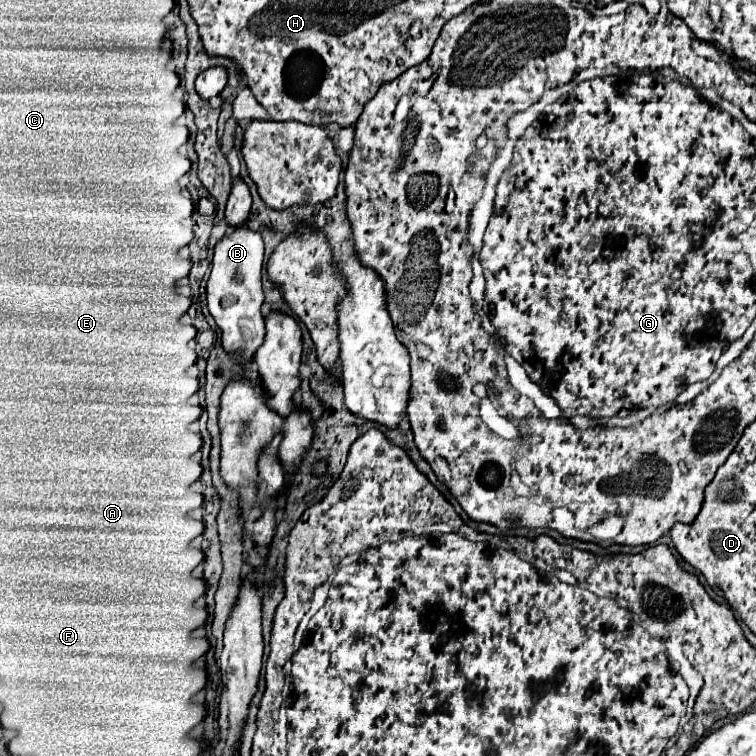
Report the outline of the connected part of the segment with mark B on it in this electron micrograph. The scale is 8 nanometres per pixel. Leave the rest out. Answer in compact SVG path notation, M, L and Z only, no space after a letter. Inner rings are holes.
M233 178L231 182L231 192L227 200L227 210L225 218L231 224L227 234L217 242L213 262L211 262L211 276L207 280L207 308L211 316L215 318L217 326L221 328L221 342L227 352L233 350L243 350L245 358L253 356L255 350L259 348L263 336L265 336L265 324L261 316L261 306L263 306L263 290L261 290L261 270L263 270L263 252L265 244L259 232L249 230L245 224L245 218L251 210L251 192L247 184L241 178ZM235 276L239 276L243 282L237 284ZM241 320L253 320L243 324Z

